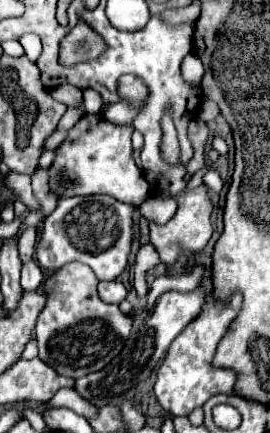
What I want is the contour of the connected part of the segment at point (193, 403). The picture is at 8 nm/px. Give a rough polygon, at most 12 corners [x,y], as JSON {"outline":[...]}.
{"outline":[[207,303],[171,343],[155,383],[161,407],[187,415],[235,373],[211,359],[241,307]]}

